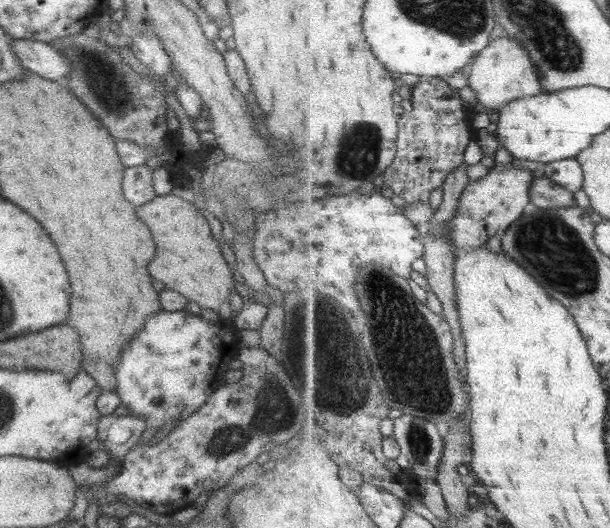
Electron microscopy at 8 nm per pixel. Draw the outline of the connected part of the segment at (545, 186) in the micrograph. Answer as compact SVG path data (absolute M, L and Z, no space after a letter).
M547 177L535 178L530 187L532 207L551 209L575 207L573 192Z

